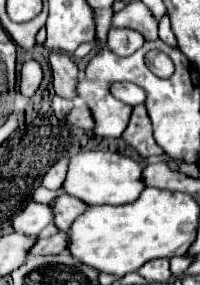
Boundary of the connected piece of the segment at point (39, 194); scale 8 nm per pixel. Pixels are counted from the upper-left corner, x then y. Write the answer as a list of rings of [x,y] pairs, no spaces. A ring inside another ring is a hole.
[[[36,188],[34,190],[34,196],[32,196],[32,202],[40,202],[40,204],[48,204],[50,202],[50,198],[54,198],[54,196],[58,196],[58,194],[62,194],[62,188],[60,190],[56,190],[56,192],[52,192],[52,190],[46,190],[46,188]]]

